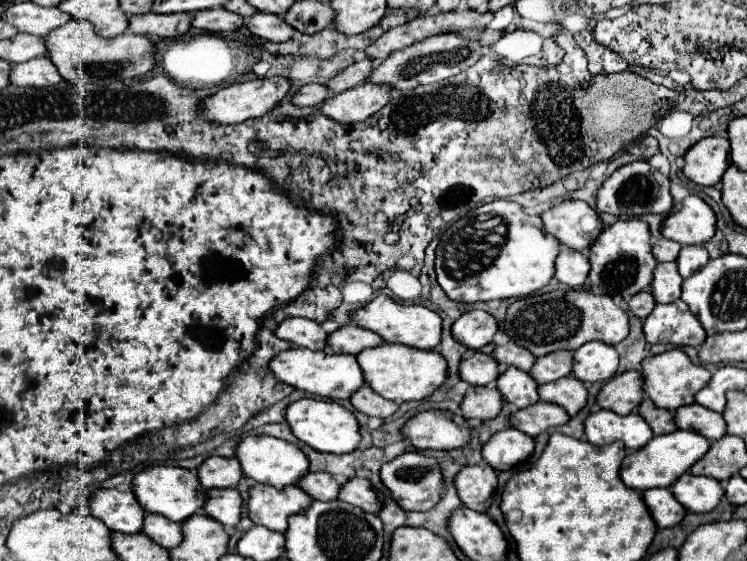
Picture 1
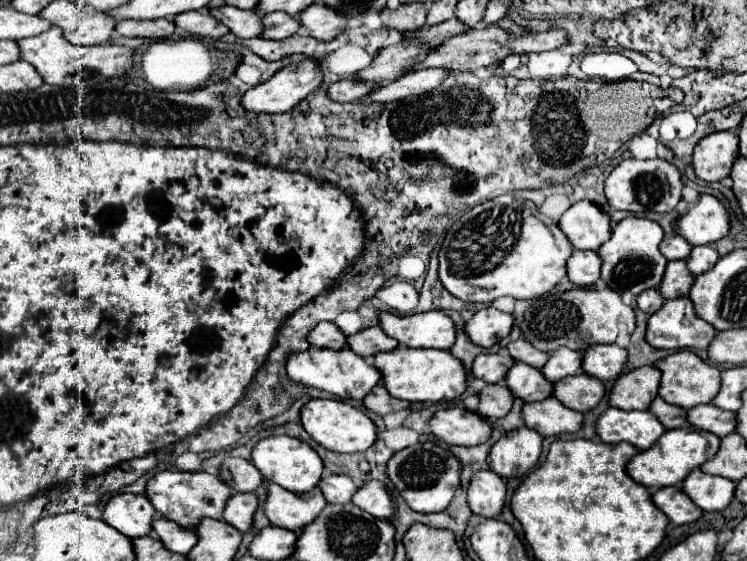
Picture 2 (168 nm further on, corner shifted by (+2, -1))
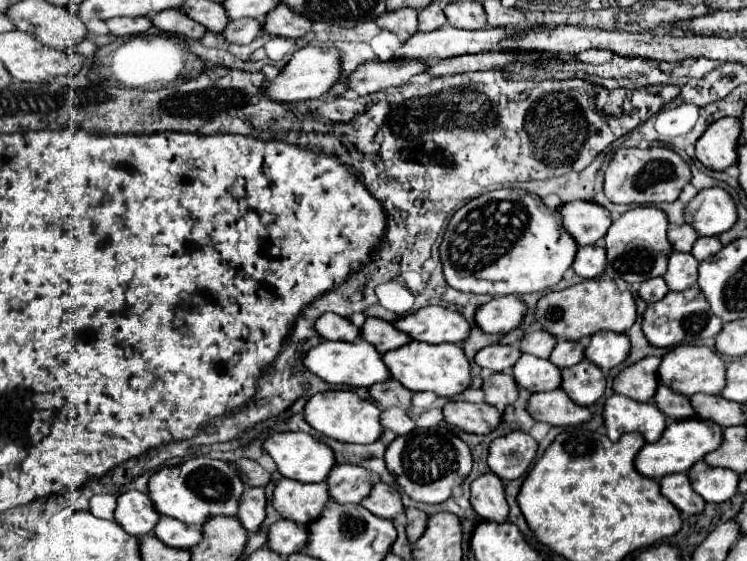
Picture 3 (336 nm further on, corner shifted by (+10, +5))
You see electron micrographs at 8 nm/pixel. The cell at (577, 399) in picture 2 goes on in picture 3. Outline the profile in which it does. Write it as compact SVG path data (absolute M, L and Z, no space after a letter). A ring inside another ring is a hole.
M584 359L578 365L562 369L562 389L572 401L588 407L604 395L606 377L602 369Z

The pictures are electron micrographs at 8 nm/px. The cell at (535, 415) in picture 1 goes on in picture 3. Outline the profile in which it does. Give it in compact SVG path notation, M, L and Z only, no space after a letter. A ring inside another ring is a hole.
M562 389L534 393L528 401L528 413L536 421L546 421L554 427L574 427L592 419L590 409L570 401L570 397L566 397Z

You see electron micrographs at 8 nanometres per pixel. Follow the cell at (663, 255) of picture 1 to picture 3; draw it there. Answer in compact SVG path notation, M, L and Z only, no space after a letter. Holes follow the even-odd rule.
M670 225L668 229L668 239L676 251L690 251L698 237L692 225Z

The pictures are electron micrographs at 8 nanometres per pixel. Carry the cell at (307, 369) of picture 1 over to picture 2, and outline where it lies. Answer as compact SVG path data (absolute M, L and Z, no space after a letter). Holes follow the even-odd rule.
M310 347L308 351L302 351L302 353L288 355L286 373L294 383L302 383L302 385L308 385L314 389L328 391L340 399L358 399L358 401L362 401L366 397L366 393L374 385L378 385L378 381L382 377L368 359L356 355L350 349L334 351L334 349L314 349L314 347Z

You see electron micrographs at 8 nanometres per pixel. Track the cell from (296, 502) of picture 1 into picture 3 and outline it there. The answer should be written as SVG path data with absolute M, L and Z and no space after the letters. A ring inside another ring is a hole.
M280 479L274 489L274 507L290 521L308 525L316 521L330 501L328 483L300 483Z

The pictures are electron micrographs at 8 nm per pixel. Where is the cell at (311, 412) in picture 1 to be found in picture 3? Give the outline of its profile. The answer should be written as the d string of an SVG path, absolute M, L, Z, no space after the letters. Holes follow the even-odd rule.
M334 389L334 391L318 393L306 403L306 409L304 409L306 421L314 429L318 429L320 433L324 433L332 439L338 439L342 443L374 443L384 431L384 427L380 423L380 413L382 413L382 409L376 403L360 399L358 393L350 391L350 389L346 389L346 391Z

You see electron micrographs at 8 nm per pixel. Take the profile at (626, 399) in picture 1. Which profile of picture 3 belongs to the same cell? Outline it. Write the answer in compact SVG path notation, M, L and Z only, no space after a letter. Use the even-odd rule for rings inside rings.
M644 357L642 361L626 367L614 379L614 391L634 401L648 401L658 389L660 357Z

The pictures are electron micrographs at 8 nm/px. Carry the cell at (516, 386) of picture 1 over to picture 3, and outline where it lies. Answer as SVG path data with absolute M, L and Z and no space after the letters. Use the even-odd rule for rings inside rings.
M522 355L520 361L512 369L514 379L520 387L536 393L536 391L554 391L562 383L560 369L548 361L534 355Z

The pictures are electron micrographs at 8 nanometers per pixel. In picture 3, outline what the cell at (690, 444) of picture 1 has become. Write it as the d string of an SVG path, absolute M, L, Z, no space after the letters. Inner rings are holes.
M704 419L672 421L658 441L646 443L640 449L640 453L636 455L636 469L638 473L652 479L660 479L670 473L684 473L686 469L690 469L690 465L704 459L704 455L718 449L720 443L722 443L722 427L714 421L704 421Z

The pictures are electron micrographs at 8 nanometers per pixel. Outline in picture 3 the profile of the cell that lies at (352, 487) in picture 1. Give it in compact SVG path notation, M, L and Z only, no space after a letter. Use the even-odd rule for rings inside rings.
M376 483L372 493L362 501L362 505L370 513L374 513L378 517L384 517L384 519L394 519L396 515L400 515L404 511L400 493L386 483Z

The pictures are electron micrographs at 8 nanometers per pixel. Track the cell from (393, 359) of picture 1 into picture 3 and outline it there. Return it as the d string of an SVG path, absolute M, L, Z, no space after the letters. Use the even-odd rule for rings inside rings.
M410 341L408 345L386 353L384 361L386 367L390 369L390 375L412 391L434 391L440 397L454 397L464 389L468 389L472 383L470 361L466 359L462 345L456 343L430 345L430 343Z

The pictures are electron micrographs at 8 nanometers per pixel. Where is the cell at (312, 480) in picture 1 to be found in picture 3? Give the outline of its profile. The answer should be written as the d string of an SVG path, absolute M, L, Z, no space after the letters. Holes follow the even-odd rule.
M336 465L328 475L330 495L338 503L360 503L370 495L370 489L374 487L372 475L368 469L362 469L360 465Z

